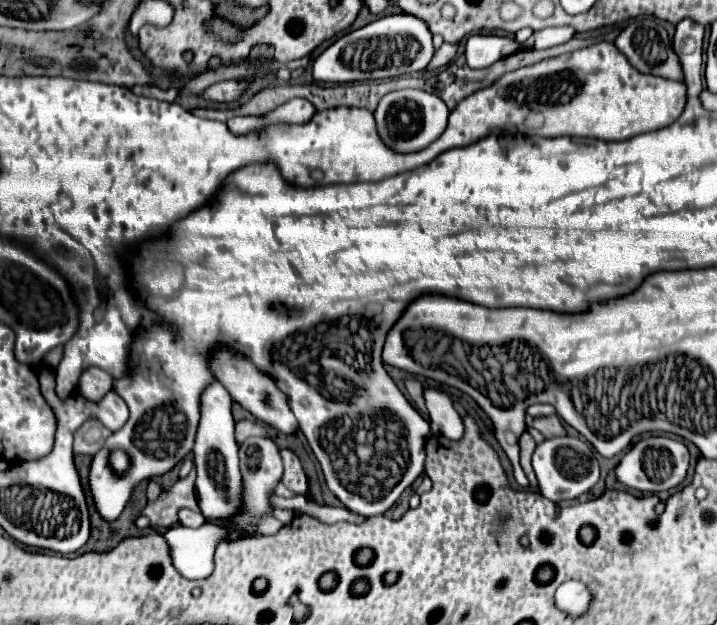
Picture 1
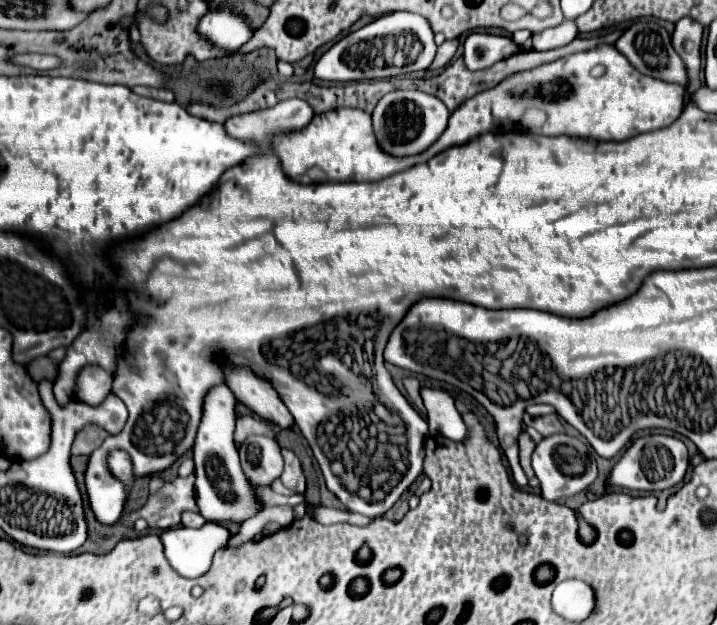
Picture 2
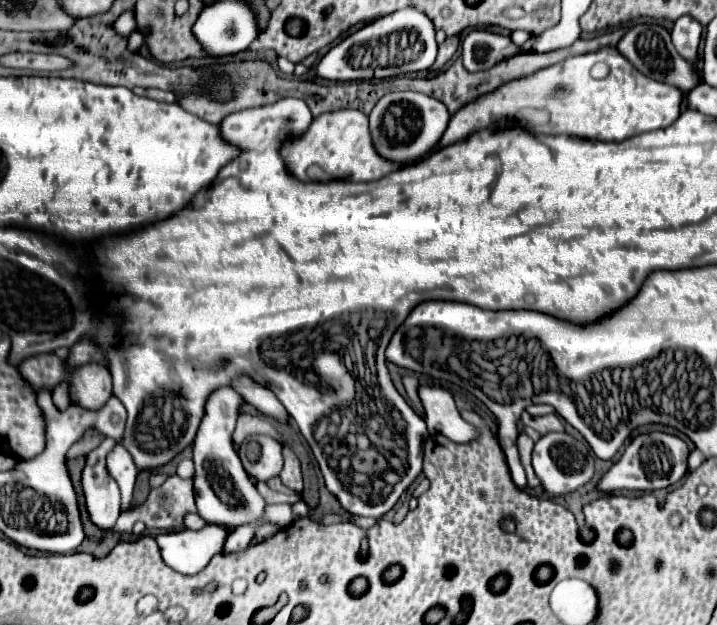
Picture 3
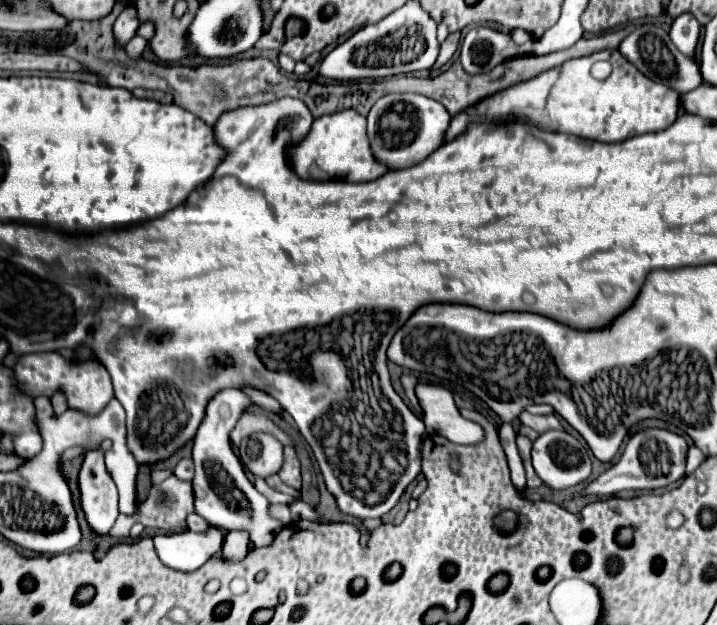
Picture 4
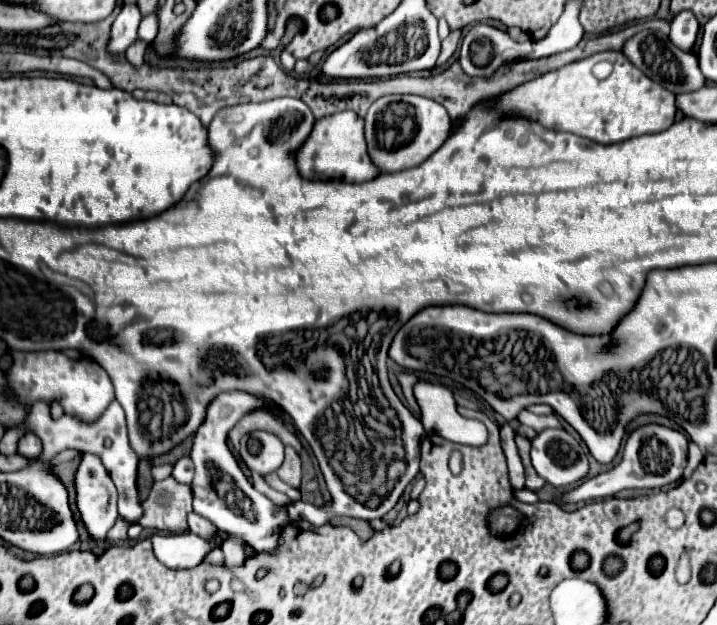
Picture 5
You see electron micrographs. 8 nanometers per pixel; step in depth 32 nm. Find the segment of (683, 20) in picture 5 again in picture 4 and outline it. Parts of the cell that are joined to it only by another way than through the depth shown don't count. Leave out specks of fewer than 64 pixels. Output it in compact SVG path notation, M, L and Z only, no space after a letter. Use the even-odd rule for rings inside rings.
M682 14L674 20L672 28L670 28L670 38L674 42L674 46L684 54L684 56L694 56L696 46L698 46L698 38L700 38L700 24L692 14Z

